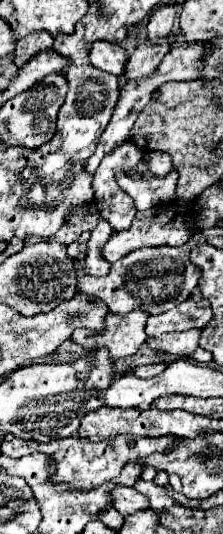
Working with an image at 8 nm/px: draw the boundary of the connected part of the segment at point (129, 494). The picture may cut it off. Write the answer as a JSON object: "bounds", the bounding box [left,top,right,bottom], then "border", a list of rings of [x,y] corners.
{"bounds":[109,485,149,515],"border":[[[115,485],[113,491],[109,493],[109,499],[121,515],[131,515],[139,509],[149,507],[147,497],[143,497],[139,491],[135,491],[133,487],[127,487],[127,485]]]}

